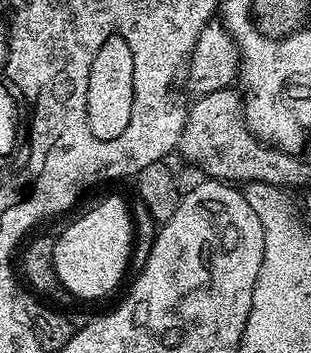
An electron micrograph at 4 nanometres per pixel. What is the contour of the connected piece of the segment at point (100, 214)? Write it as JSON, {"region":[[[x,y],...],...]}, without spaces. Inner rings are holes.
{"region":[[[108,195],[55,236],[54,269],[61,288],[80,299],[100,299],[120,283],[128,271],[134,228],[129,200]]]}

